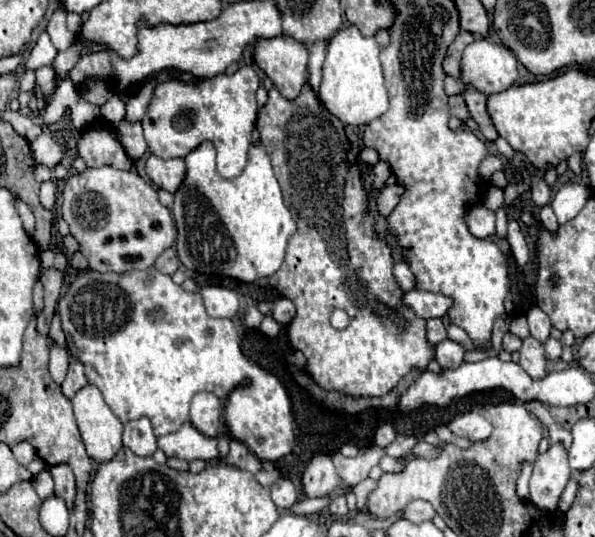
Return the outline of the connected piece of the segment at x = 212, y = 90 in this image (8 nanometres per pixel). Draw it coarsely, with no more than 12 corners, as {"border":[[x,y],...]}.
{"border":[[260,78],[168,80],[142,118],[148,150],[186,158],[210,140],[236,178]]}

